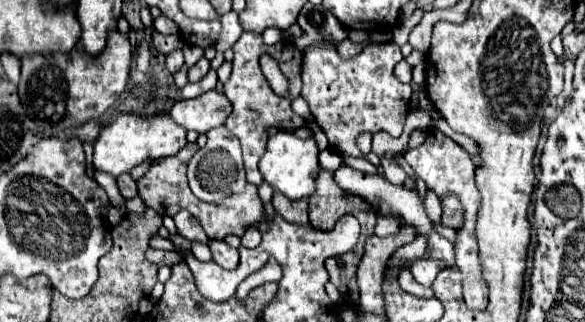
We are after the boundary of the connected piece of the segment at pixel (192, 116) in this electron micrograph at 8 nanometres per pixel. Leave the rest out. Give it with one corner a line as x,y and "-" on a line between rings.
209,90
197,98
175,102
169,114
179,126
185,126
187,130
207,132
227,120
231,114
231,102
225,98
225,94

